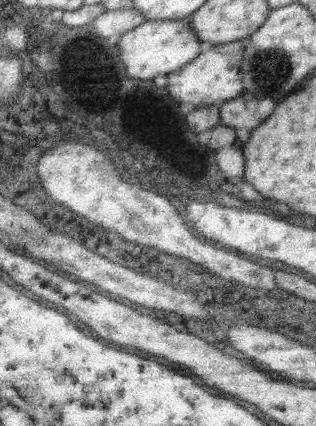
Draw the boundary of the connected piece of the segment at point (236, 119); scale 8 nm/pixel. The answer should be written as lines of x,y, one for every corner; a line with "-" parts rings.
238,97
220,104
220,124
226,124
235,130
254,129
256,125
260,125
254,103
256,103
254,99
244,101
242,97

